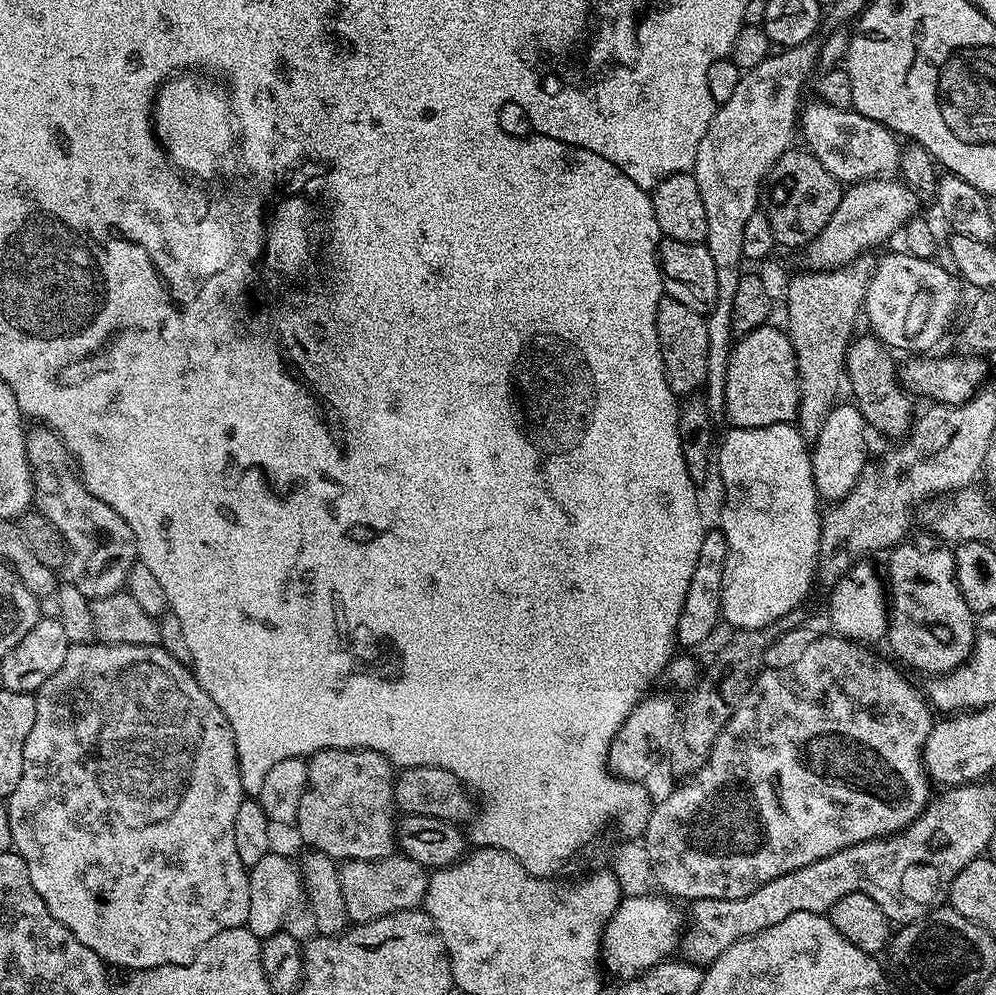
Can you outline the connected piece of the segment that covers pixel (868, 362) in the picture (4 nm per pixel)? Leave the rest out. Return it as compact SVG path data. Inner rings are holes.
M871 334L857 335L848 345L844 359L846 384L852 387L856 409L864 416L865 425L873 433L881 432L884 436L903 438L912 431L914 411L913 397L902 390L898 379L898 364L892 361L893 353L881 340ZM873 428L873 429L872 429Z

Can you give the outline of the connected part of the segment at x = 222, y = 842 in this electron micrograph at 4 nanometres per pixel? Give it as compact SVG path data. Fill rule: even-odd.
M103 642L72 644L66 654L66 662L62 666L62 670L58 670L58 674L46 678L46 682L42 682L42 686L34 695L36 697L34 726L30 730L30 735L26 737L22 778L18 778L18 786L14 786L14 790L6 798L6 803L10 818L12 848L22 858L22 862L26 862L26 870L30 870L30 882L34 882L34 890L38 890L38 898L42 898L42 902L46 902L46 910L50 910L50 914L54 914L54 918L58 918L58 922L62 922L62 926L66 926L66 930L70 930L70 934L74 934L74 938L78 938L78 942L82 942L82 946L90 946L90 950L94 950L94 954L98 954L105 965L117 964L120 968L128 968L127 970L157 968L167 964L189 964L198 954L198 950L202 950L202 946L206 946L206 942L210 942L210 938L214 938L214 934L222 934L222 930L245 927L251 910L252 888L248 881L249 869L245 868L242 858L238 858L238 846L234 846L234 817L238 814L238 806L246 798L238 766L238 750L234 742L234 730L230 730L230 722L226 722L226 714L222 714L222 710L218 710L218 706L210 698L210 694L206 694L206 690L202 690L202 686L192 674L191 667L185 661L174 658L174 654L170 654L159 644L151 644L150 646L106 644Z

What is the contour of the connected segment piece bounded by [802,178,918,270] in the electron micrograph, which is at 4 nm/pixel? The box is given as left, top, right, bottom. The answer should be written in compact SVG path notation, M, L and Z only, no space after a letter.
M877 178L862 180L843 189L838 210L826 222L826 226L809 244L802 249L803 267L808 270L827 270L842 268L859 259L867 250L874 248L883 240L899 233L904 225L917 215L918 197L903 179Z

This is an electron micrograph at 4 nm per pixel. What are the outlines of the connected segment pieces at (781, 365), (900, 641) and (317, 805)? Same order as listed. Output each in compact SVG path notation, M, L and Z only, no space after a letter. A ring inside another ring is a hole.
M766 323L753 332L743 333L732 345L725 376L723 415L733 428L792 424L796 419L800 391L794 346L783 327L772 327L771 323Z
M931 534L923 535L917 540L909 539L897 544L887 553L886 592L890 597L890 607L886 644L892 647L891 655L901 665L913 664L920 672L932 672L928 674L947 674L953 668L960 667L971 656L972 649L976 646L977 617L963 601L962 590L956 581L953 549Z
M327 748L321 752L314 752L308 760L308 785L302 794L302 802L298 802L298 818L294 825L295 831L300 831L300 836L308 843L307 847L309 849L326 854L331 860L337 862L346 860L381 860L384 856L393 855L394 849L397 847L396 825L398 823L398 809L394 798L395 785L394 765L381 752L366 750L365 748Z

